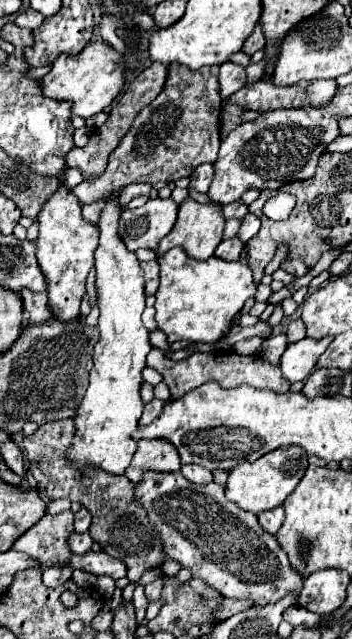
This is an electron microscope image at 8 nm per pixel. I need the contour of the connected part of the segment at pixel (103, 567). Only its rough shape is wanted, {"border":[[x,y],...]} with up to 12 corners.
{"border":[[99,552],[73,554],[71,568],[119,580],[127,574],[125,562]]}

